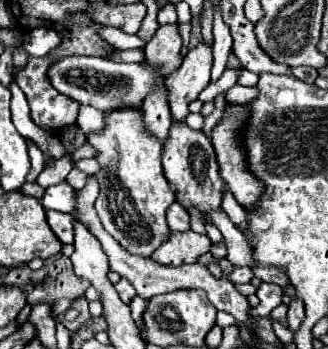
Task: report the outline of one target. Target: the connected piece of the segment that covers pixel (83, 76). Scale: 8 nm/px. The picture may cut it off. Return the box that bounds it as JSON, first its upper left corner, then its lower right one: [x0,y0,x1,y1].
[49,57,159,113]

